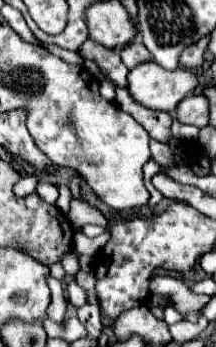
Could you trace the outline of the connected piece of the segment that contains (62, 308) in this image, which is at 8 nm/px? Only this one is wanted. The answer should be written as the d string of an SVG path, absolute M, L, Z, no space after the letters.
M52 275L46 277L46 283L52 291L52 303L48 307L48 319L54 321L54 323L62 323L64 321L64 313L66 313L66 297L64 297L64 289L62 289L62 283L58 279L54 279Z

